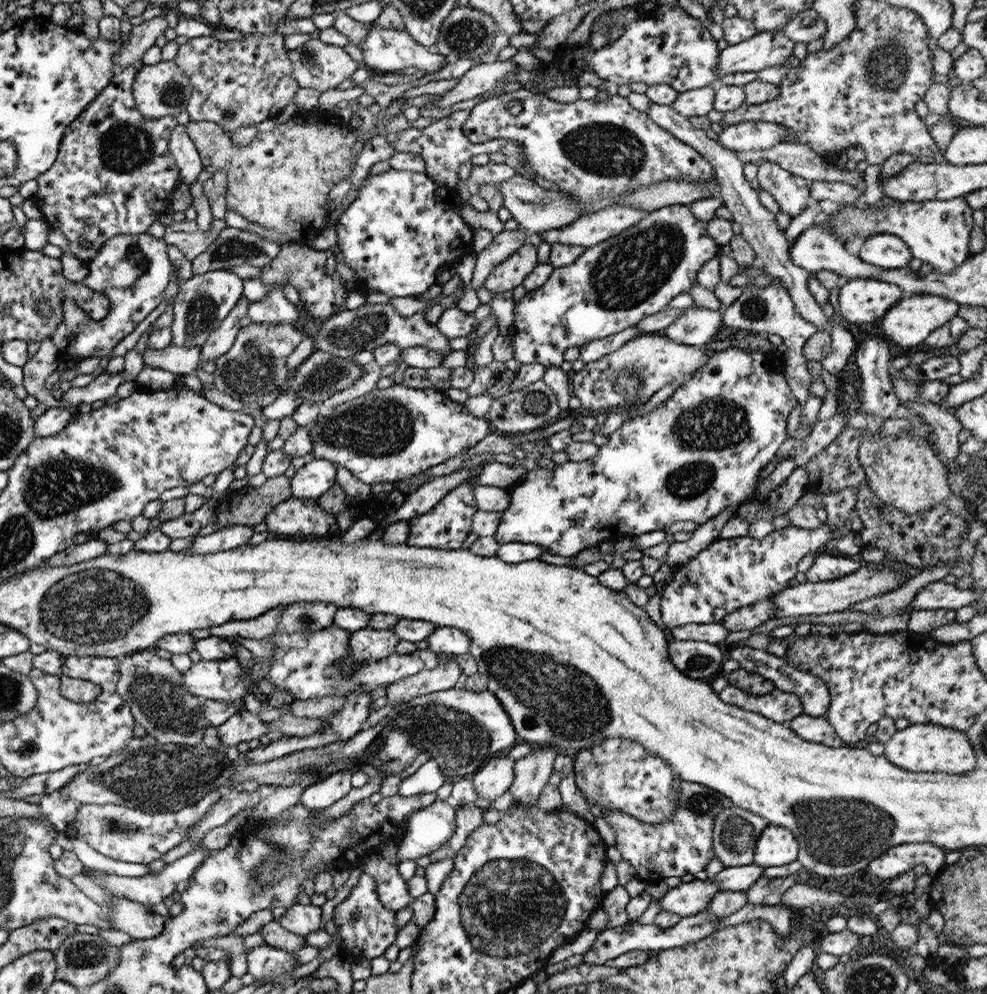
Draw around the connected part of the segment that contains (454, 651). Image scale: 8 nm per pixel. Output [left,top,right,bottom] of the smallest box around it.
[425,626,469,655]

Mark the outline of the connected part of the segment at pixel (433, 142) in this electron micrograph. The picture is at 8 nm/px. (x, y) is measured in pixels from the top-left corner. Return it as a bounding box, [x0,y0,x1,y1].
[391,110,531,188]

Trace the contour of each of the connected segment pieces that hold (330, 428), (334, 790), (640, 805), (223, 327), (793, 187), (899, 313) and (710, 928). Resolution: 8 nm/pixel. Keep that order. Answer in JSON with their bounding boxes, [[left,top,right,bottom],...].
[[308,383,494,484],[299,770,352,811],[573,737,680,824],[199,293,249,361],[755,161,809,217],[881,294,959,347],[582,909,720,965]]

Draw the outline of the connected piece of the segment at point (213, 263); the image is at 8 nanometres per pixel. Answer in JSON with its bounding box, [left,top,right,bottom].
[190,227,278,275]

